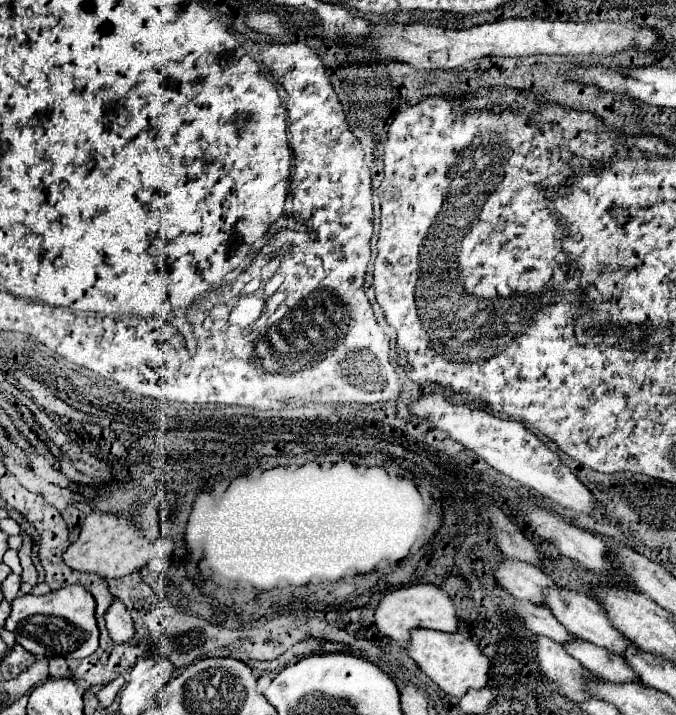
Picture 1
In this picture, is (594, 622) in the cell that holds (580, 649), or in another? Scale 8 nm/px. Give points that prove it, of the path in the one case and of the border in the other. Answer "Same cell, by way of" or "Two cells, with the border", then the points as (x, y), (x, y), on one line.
Two cells, with the border (575, 638), (580, 638), (580, 640), (587, 640), (592, 644), (597, 644), (598, 646), (607, 649), (607, 651), (611, 652), (612, 654), (623, 656)

